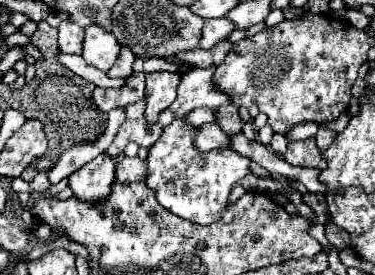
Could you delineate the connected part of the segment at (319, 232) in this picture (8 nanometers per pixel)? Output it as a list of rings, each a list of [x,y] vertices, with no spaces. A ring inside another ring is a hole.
[[[315,224],[310,226],[308,230],[309,235],[316,239],[322,246],[323,250],[331,246],[330,242],[326,238],[325,226],[321,224]]]

